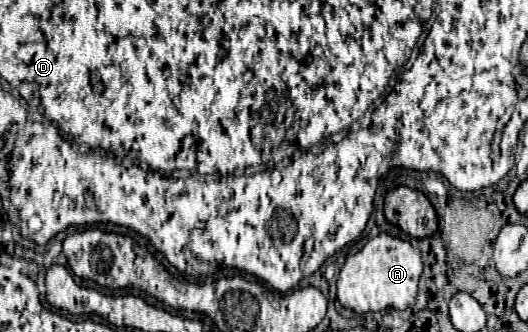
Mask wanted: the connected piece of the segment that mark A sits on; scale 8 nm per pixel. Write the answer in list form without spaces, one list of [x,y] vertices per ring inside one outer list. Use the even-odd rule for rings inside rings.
[[[380,234],[354,256],[348,256],[338,274],[338,302],[356,312],[380,312],[386,308],[404,310],[414,304],[418,292],[418,278],[422,274],[420,252],[400,238]]]

